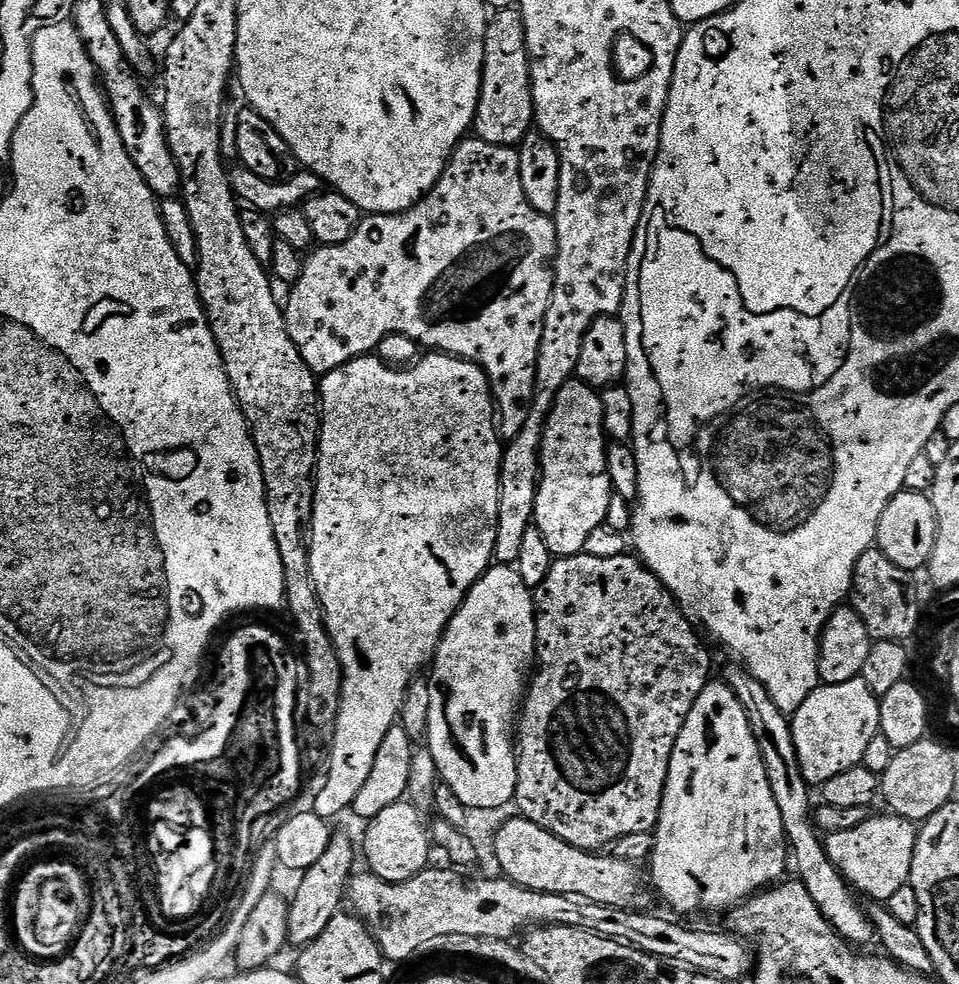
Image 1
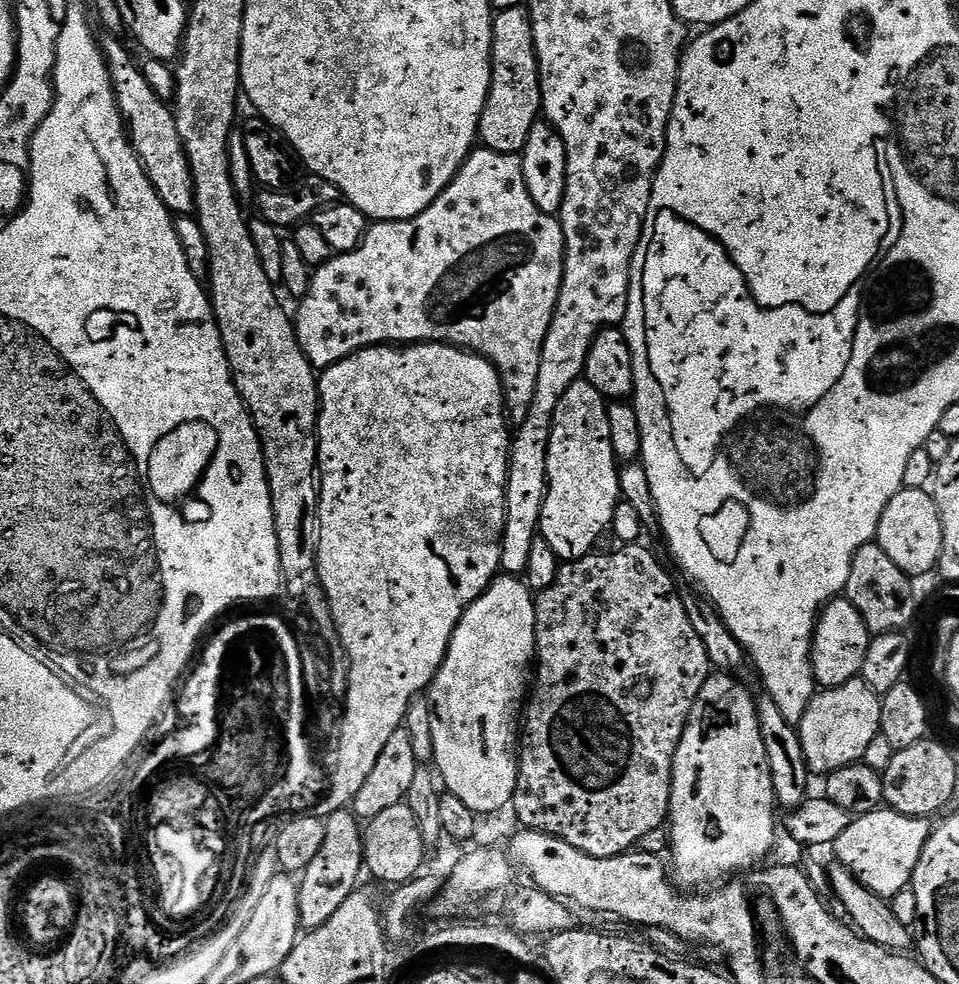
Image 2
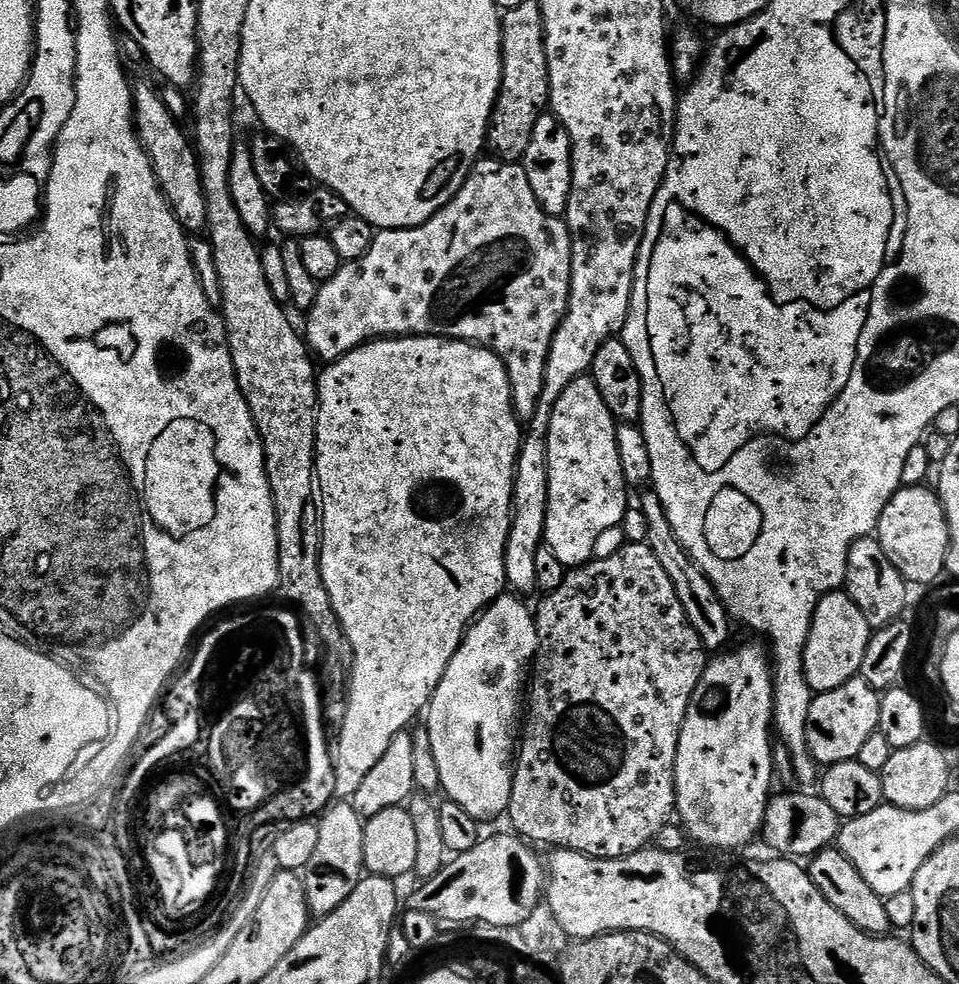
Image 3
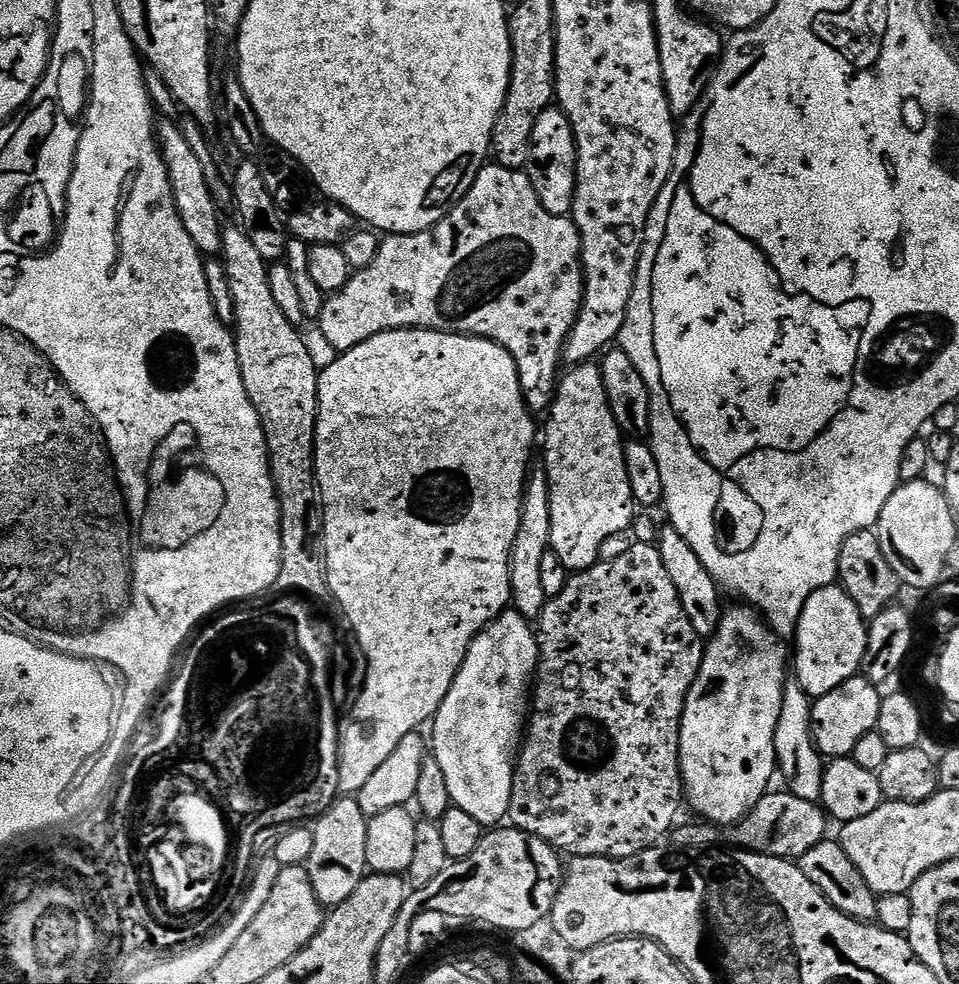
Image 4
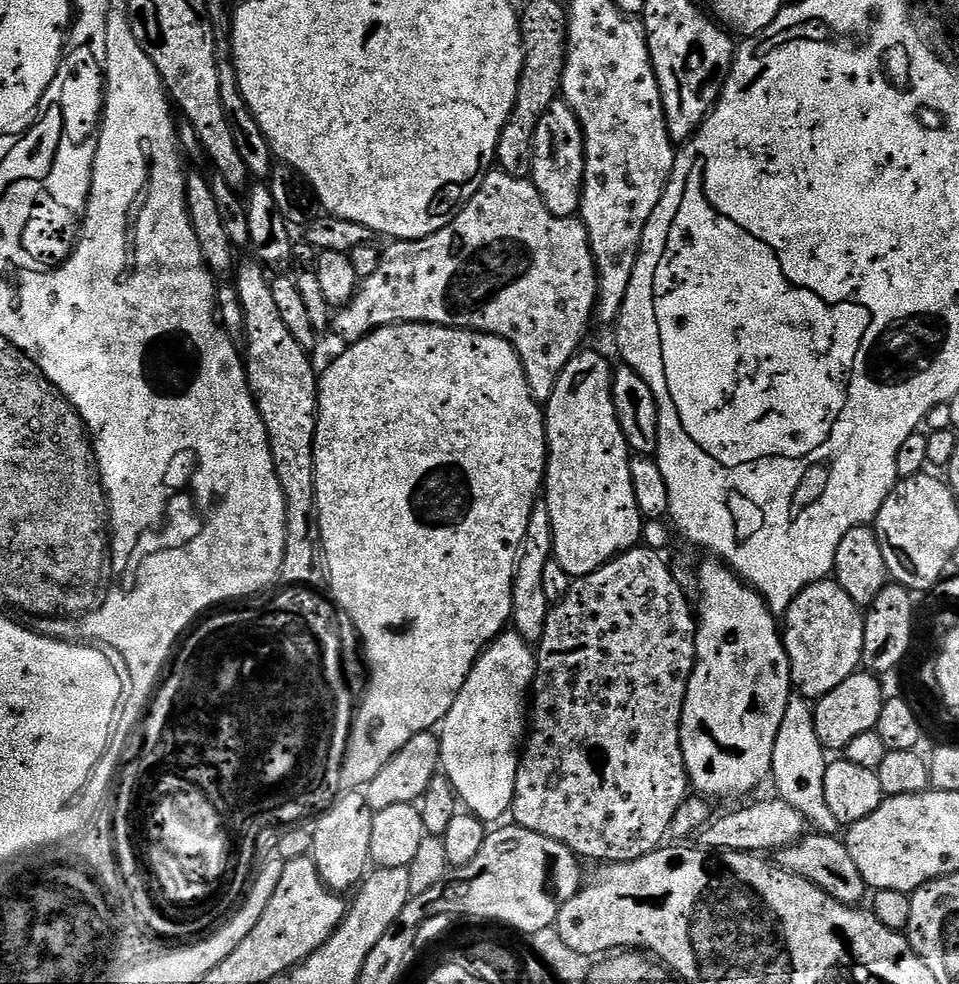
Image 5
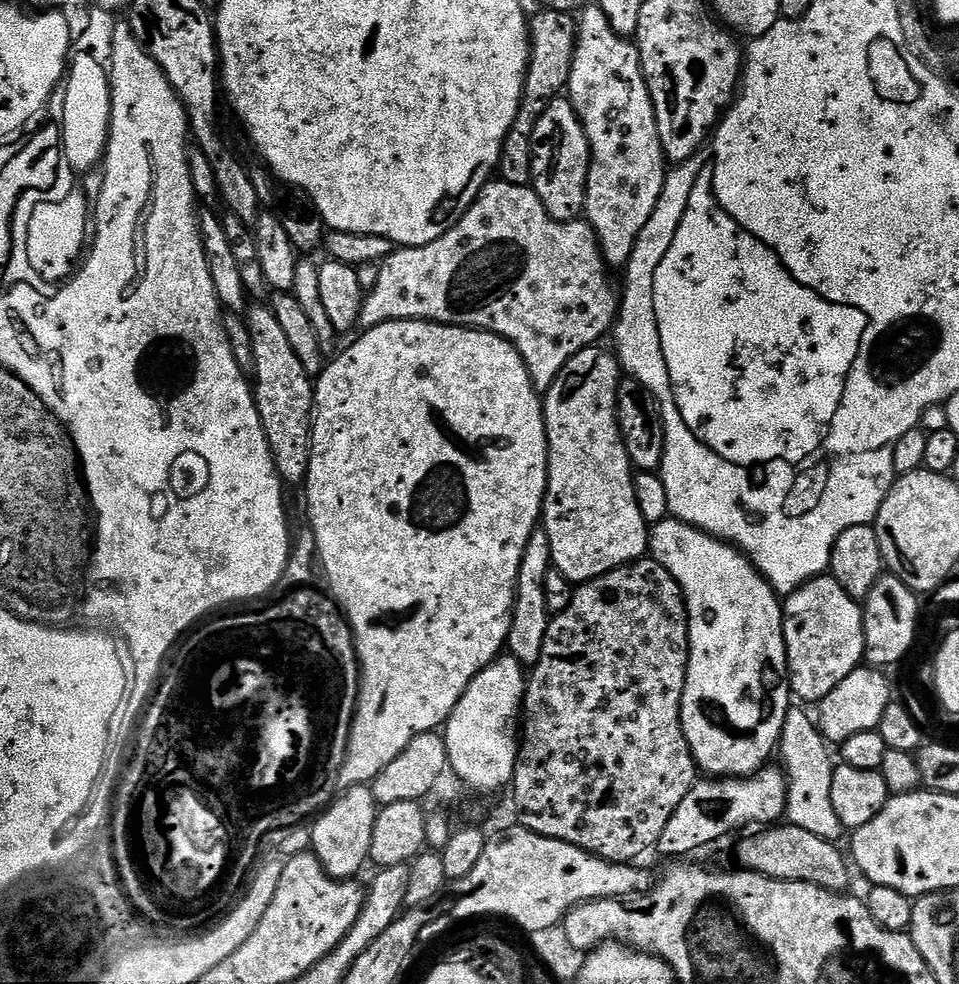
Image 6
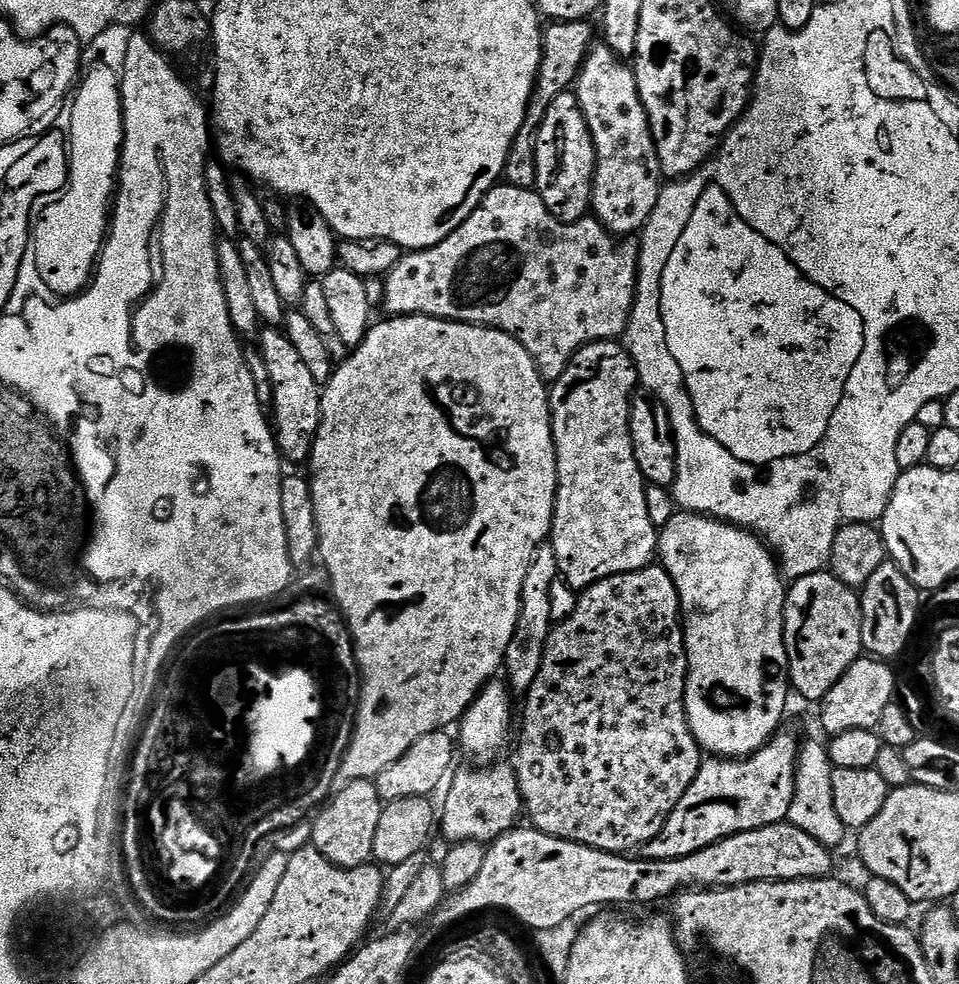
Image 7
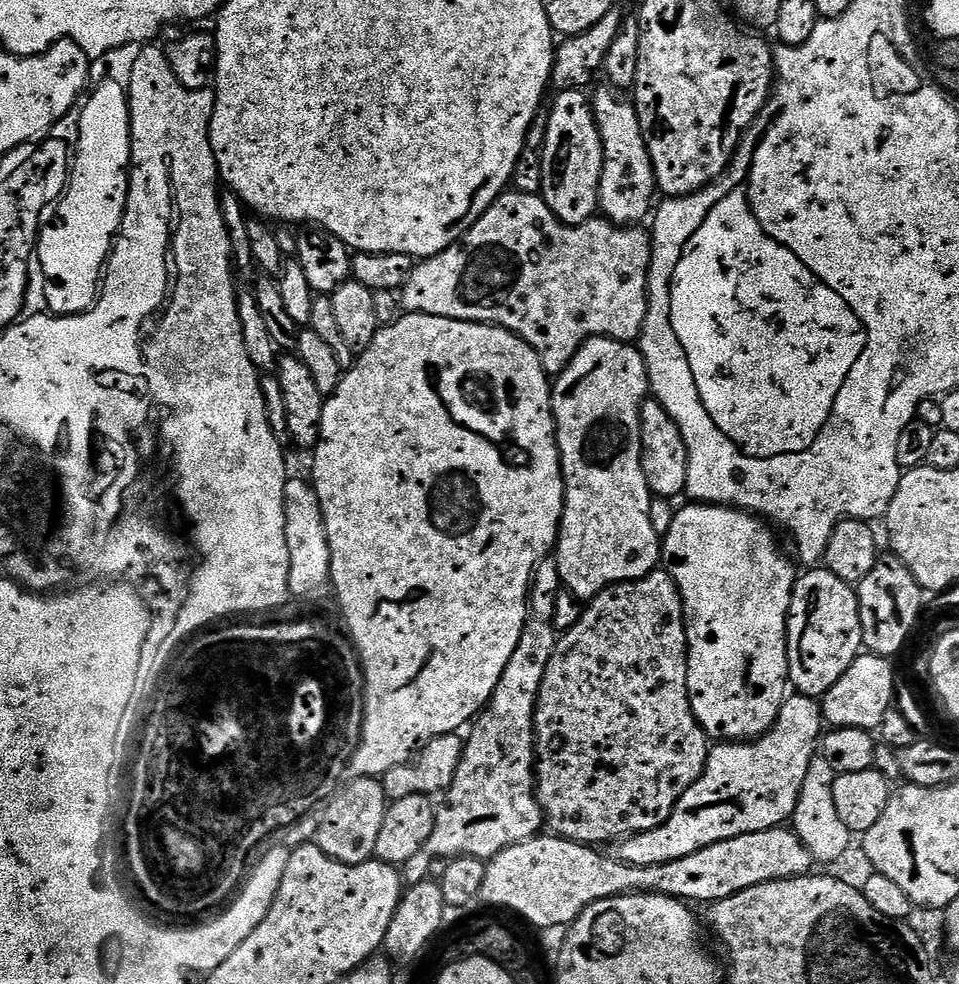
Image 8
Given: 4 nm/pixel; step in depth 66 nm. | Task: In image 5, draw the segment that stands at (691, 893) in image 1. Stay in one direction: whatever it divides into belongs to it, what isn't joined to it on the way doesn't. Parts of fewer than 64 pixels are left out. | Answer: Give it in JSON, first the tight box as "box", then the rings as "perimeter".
{"box":[680,559,793,800],"perimeter":[[[715,559],[708,561],[698,571],[698,593],[700,592],[700,608],[698,604],[698,623],[696,626],[696,665],[690,674],[690,682],[684,699],[684,709],[680,719],[680,741],[684,765],[688,771],[688,782],[693,789],[696,788],[701,797],[716,800],[732,800],[735,796],[748,796],[763,780],[769,779],[774,758],[774,742],[778,738],[778,730],[782,726],[782,718],[786,714],[788,701],[793,699],[792,671],[788,655],[784,649],[784,637],[777,617],[768,609],[768,604],[756,593],[751,584],[740,579],[727,564]]]}

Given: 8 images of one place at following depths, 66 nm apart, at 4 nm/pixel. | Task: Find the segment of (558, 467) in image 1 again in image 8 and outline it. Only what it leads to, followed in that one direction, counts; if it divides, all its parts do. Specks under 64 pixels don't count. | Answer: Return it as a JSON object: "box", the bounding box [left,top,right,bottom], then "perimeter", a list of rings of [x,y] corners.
{"box":[552,336,662,602],"perimeter":[[[592,336],[584,341],[563,372],[555,377],[552,384],[552,413],[556,419],[556,445],[560,451],[560,468],[564,472],[564,513],[560,523],[560,536],[556,539],[554,559],[560,571],[560,583],[567,591],[573,592],[581,602],[593,600],[599,592],[611,584],[621,584],[627,580],[641,580],[657,571],[662,560],[662,536],[656,532],[650,520],[650,506],[654,499],[642,474],[642,438],[640,437],[640,407],[649,399],[648,367],[639,347],[623,340],[612,340],[608,336]]]}

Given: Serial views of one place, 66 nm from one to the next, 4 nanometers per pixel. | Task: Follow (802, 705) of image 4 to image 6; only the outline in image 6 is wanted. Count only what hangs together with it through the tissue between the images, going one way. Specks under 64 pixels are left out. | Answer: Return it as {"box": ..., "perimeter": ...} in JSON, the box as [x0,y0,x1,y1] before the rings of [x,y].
{"box":[778,706,846,842],"perimeter":[[[793,706],[788,709],[778,745],[778,760],[780,756],[782,771],[788,777],[786,820],[802,830],[810,830],[810,834],[818,834],[818,838],[836,842],[839,841],[840,835],[845,835],[846,829],[834,810],[834,802],[830,799],[834,756],[832,760],[831,754],[828,753],[830,745],[821,734],[817,721],[813,717],[811,720],[803,712],[805,709],[799,707]]]}

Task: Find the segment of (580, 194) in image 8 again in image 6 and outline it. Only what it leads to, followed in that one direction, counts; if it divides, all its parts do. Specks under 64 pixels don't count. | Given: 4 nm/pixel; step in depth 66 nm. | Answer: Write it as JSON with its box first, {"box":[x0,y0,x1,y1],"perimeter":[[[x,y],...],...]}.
{"box":[532,98,592,220],"perimeter":[[[557,98],[546,106],[538,126],[532,135],[532,183],[538,198],[555,220],[578,220],[584,216],[586,202],[586,182],[588,167],[592,161],[592,151],[584,133],[584,127],[572,109],[567,98]]]}

